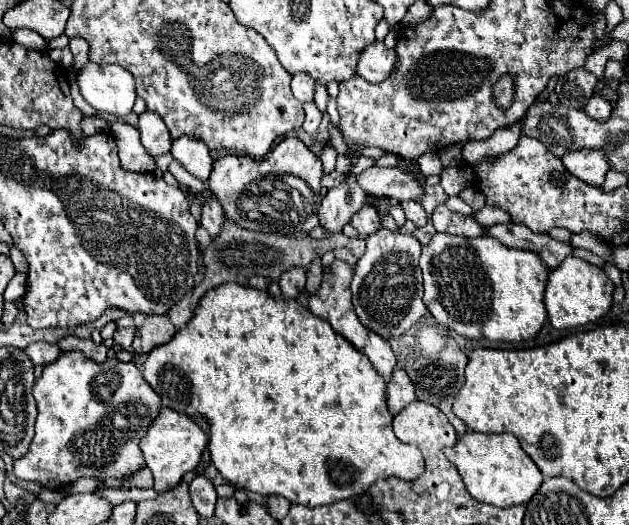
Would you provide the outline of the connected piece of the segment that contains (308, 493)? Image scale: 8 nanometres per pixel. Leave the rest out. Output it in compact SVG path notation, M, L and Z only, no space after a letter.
M236 283L220 285L202 297L200 305L196 307L194 319L184 329L176 331L170 343L160 345L146 355L146 361L142 365L142 375L148 381L148 385L152 385L156 393L160 393L164 407L170 407L190 417L194 413L206 417L206 421L210 423L210 447L208 447L210 459L214 467L220 471L220 475L228 483L236 485L238 489L262 497L278 495L290 503L298 503L306 507L320 507L320 505L332 505L336 501L358 497L366 493L376 479L398 477L402 481L416 481L418 477L424 475L422 453L414 445L402 443L392 431L394 415L388 411L386 405L386 381L376 373L376 369L372 369L372 363L350 341L344 341L344 337L340 337L326 321L322 321L320 317L316 317L296 301L274 299L266 291L258 291Z

